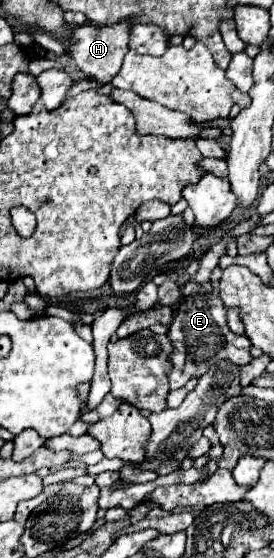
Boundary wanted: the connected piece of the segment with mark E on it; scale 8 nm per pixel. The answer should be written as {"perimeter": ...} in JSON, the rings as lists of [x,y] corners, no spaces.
{"perimeter":[[[216,267],[210,275],[210,283],[212,283],[210,293],[206,293],[204,287],[194,279],[186,281],[180,287],[182,289],[180,307],[176,307],[174,323],[170,325],[170,331],[168,331],[168,337],[170,337],[172,347],[174,347],[174,351],[170,355],[172,369],[168,371],[170,389],[180,389],[192,377],[202,377],[214,363],[218,363],[222,359],[228,359],[230,363],[236,363],[236,365],[248,365],[252,361],[250,339],[234,335],[228,327],[226,307],[222,305],[218,291],[216,291],[216,283],[220,281],[220,271],[222,269]]]}

